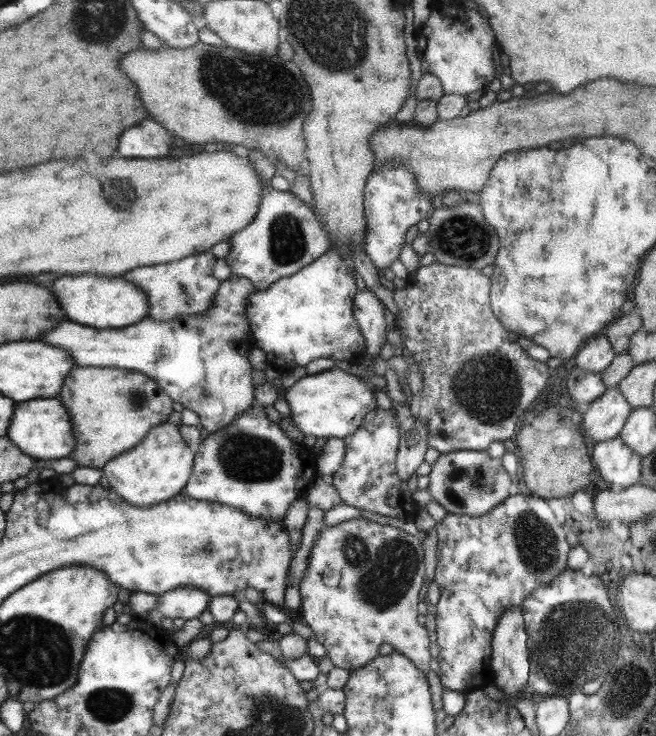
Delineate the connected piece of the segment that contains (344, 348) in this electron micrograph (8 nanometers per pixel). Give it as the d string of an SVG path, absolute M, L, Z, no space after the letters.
M334 251L325 253L312 264L301 268L297 273L276 280L263 291L255 291L247 297L246 314L250 324L253 346L271 356L269 363L275 360L283 362L287 368L305 366L317 358L333 360L359 361L365 352L363 336L354 316L354 296L358 294L349 263Z

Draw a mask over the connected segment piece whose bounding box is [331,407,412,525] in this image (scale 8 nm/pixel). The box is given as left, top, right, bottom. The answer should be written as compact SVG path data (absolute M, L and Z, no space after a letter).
M392 407L389 410L377 408L367 412L362 426L359 426L358 430L353 434L346 436L343 442L345 446L343 462L337 472L333 473L331 479L331 485L337 491L340 501L358 510L369 510L369 512L375 512L375 514L381 514L381 516L387 516L387 518L400 518L403 522L408 521L411 525L412 521L409 521L409 512L403 508L403 492L401 492L401 486L406 481L401 482L394 466L399 442L401 442L401 430L399 429L397 412Z

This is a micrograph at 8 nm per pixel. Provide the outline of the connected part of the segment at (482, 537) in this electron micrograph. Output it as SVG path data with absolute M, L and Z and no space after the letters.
M523 494L503 499L503 502L485 515L472 517L447 513L436 523L434 529L437 546L433 580L439 589L439 602L435 605L439 684L444 690L460 693L482 689L492 679L490 641L499 618L514 606L521 606L529 592L561 574L570 544L565 542L565 534L555 522L553 512L547 508L545 499L529 498Z

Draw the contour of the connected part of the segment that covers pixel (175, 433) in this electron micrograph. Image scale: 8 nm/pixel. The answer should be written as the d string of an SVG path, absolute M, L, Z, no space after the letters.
M165 422L153 427L142 442L137 444L137 448L117 456L111 460L111 464L107 464L107 468L101 468L101 472L113 492L123 501L141 508L151 507L174 498L186 486L194 468L193 451L182 439L180 426Z

